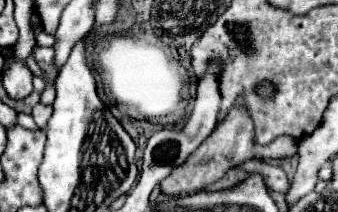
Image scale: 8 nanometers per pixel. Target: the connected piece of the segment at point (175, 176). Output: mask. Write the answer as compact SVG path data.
M236 100L232 104L232 108L226 112L226 116L216 124L216 128L212 130L212 134L204 140L204 144L200 144L200 148L196 148L196 152L192 152L192 156L188 156L188 160L180 166L176 166L172 170L172 174L168 174L162 182L160 182L160 192L166 196L180 196L180 194L196 194L204 188L208 188L210 184L214 184L216 180L220 180L228 170L232 170L238 164L244 164L246 160L252 158L284 158L284 156L292 156L296 154L298 144L290 138L278 138L268 146L260 146L254 142L252 138L252 118L250 112L246 108L246 104L242 100Z

